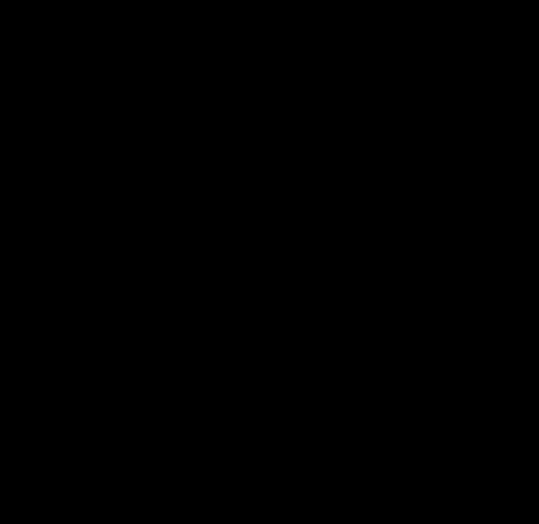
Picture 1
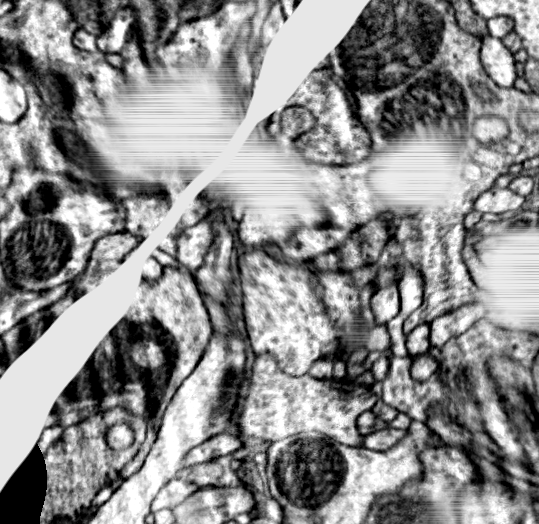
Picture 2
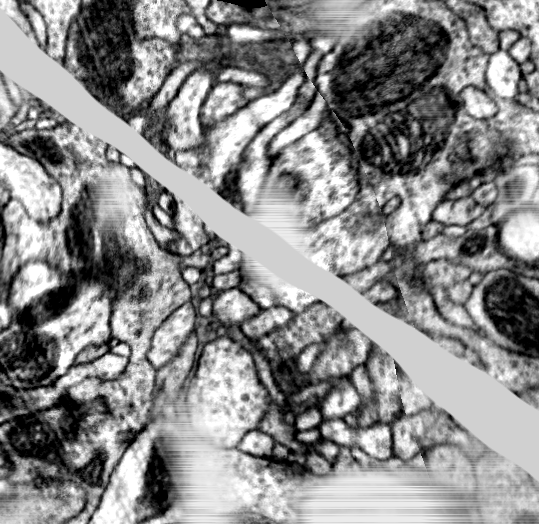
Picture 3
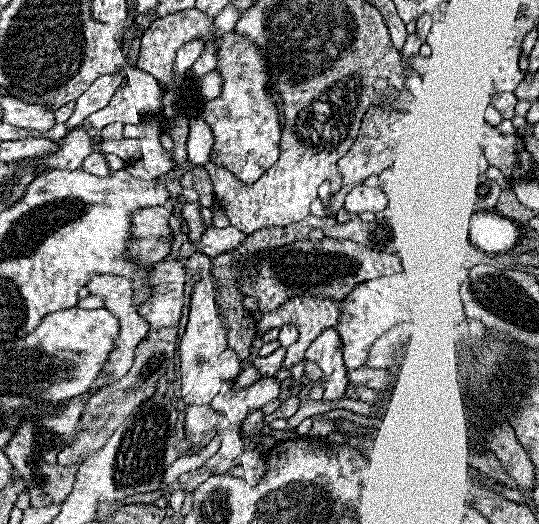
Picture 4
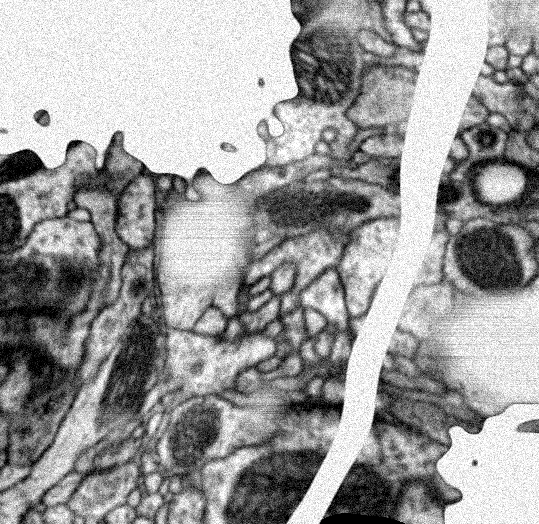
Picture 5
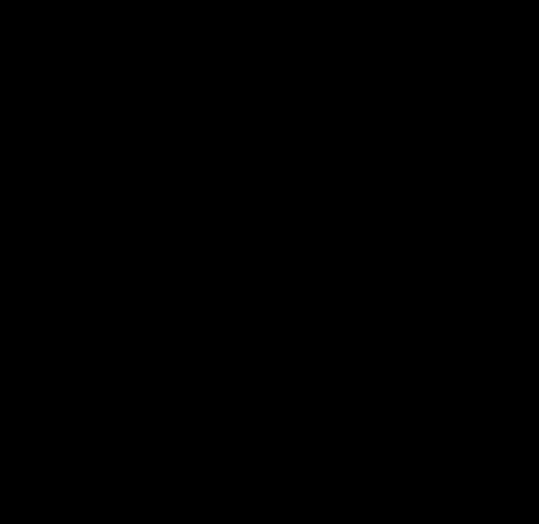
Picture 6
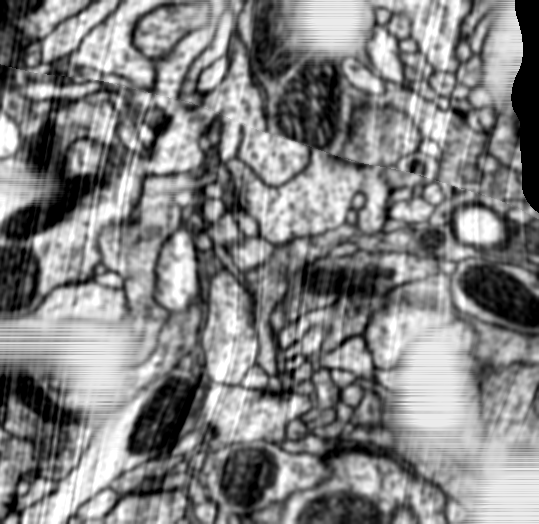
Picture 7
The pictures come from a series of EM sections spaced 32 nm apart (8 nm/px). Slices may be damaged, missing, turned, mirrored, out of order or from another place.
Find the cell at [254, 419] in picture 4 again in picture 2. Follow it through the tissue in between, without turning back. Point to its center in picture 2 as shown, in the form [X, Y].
[368, 423]

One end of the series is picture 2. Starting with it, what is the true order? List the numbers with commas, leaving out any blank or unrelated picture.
2, 3, 7, 5, 4

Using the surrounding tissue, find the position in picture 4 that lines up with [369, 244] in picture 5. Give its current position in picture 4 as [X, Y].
[368, 305]

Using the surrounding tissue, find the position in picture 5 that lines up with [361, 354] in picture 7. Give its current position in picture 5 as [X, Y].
[336, 294]

